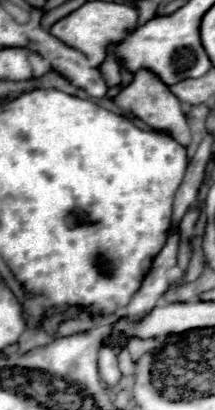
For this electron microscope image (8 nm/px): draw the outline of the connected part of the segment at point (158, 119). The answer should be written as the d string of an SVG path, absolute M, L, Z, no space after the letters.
M138 69L138 73L134 75L134 81L124 87L114 99L112 103L126 111L132 113L134 117L142 119L146 125L150 125L152 129L158 131L168 131L172 135L172 139L176 139L180 145L188 145L190 143L190 129L188 129L188 119L182 111L182 105L178 101L178 97L170 91L170 87L166 83L162 83L162 79L158 75L154 75L150 69Z

